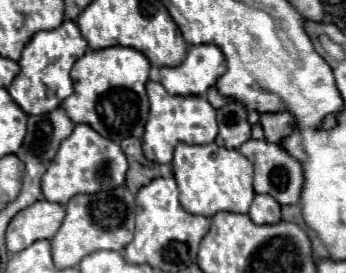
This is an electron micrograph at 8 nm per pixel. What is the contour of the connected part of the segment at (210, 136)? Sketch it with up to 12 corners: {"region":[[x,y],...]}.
{"region":[[147,82],[143,154],[173,160],[177,142],[209,144],[215,108]]}

